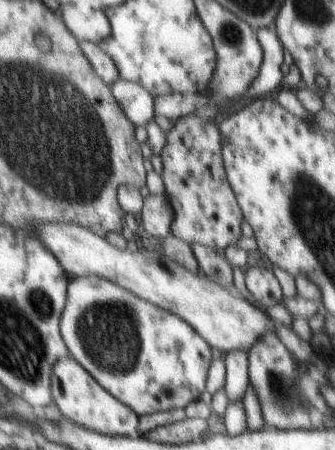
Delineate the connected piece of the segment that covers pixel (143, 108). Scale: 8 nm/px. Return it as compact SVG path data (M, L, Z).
M118 78L110 88L114 99L133 123L133 127L146 127L148 122L155 120L154 96L150 95L140 84Z

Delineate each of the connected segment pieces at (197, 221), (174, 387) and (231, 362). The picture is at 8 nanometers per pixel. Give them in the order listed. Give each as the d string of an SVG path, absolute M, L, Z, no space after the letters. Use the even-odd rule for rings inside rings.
M192 114L175 122L160 155L164 164L161 176L175 215L172 234L188 244L199 243L224 251L246 238L246 218L225 171L221 131L208 121Z
M88 276L88 278L82 277L80 280L76 280L76 278L71 279L69 296L70 306L66 306L64 314L62 314L62 338L66 342L69 355L76 359L86 371L90 370L89 374L94 374L93 378L98 378L98 382L102 382L102 386L106 386L106 390L110 390L110 394L114 394L114 398L118 398L121 402L126 402L126 406L130 406L130 410L138 410L138 414L142 414L142 416L172 410L172 404L182 410L190 402L200 400L200 396L206 391L206 374L208 374L208 366L210 366L212 354L210 354L209 343L184 319L178 318L176 314L172 314L168 310L162 310L162 308L154 306L152 302L146 302L146 300L138 298L137 295L122 289L117 283L98 276L94 276L94 278L92 276Z
M236 350L223 358L226 370L224 392L228 396L228 403L243 402L249 389L248 353Z

